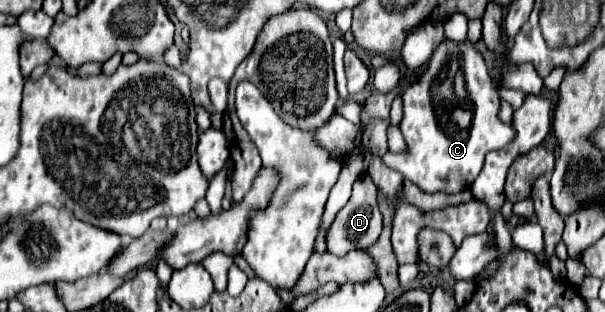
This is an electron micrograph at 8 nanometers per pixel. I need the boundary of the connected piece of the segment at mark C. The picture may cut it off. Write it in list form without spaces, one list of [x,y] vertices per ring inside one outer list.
[[[443,41],[433,51],[427,63],[427,73],[423,73],[423,81],[419,81],[419,85],[411,85],[411,89],[403,93],[403,121],[399,127],[407,141],[407,155],[385,155],[383,161],[391,169],[399,171],[405,179],[411,179],[425,193],[459,193],[469,189],[481,171],[481,163],[487,151],[501,149],[507,145],[507,141],[511,141],[511,137],[515,137],[511,125],[503,123],[497,117],[497,111],[499,95],[481,53],[467,43]]]

